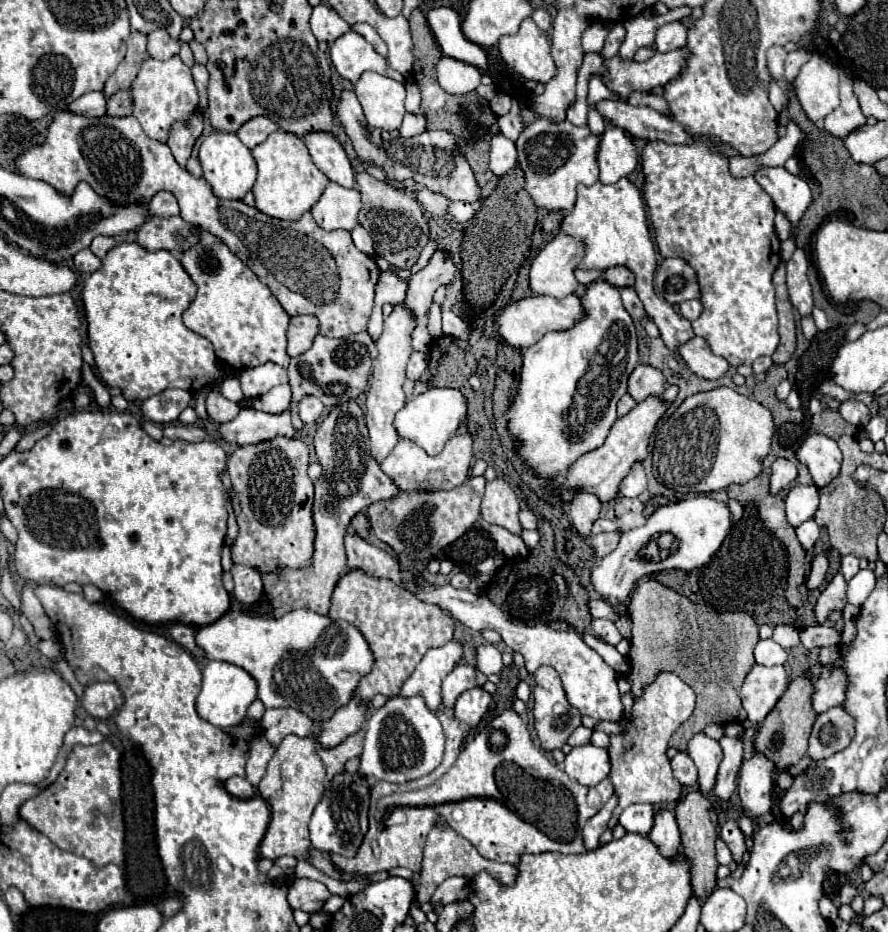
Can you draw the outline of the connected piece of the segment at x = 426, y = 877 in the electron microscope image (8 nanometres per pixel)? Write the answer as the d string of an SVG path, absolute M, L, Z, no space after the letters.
M438 815L436 821L434 821L434 827L432 831L428 833L428 839L426 839L426 847L424 847L424 859L422 859L422 869L420 869L420 887L416 891L416 903L418 907L424 905L434 889L446 881L448 877L468 877L472 879L476 873L480 871L488 871L490 875L496 875L502 883L512 883L512 879L516 879L516 867L514 865L506 865L506 863L492 863L484 857L480 857L480 853L472 847L470 841L466 841L464 837L460 837L450 825L444 823L444 819Z

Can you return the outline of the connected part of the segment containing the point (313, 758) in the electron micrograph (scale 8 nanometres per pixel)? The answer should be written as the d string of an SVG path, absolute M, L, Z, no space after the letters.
M298 735L284 737L284 741L276 747L276 751L268 763L266 775L262 777L262 781L258 785L260 797L270 805L270 811L272 811L272 819L270 819L266 837L260 845L260 853L262 853L262 857L272 859L272 861L276 861L282 855L294 855L300 863L300 865L296 865L296 877L322 881L328 887L328 891L334 895L342 895L342 897L356 895L358 891L362 891L364 887L368 887L372 883L368 877L340 881L340 879L328 877L314 865L308 865L308 857L310 857L308 851L312 849L310 839L308 839L308 821L312 817L316 803L320 801L320 795L324 793L324 787L326 787L326 769L324 769L320 755L316 753L314 741L310 737L298 737Z

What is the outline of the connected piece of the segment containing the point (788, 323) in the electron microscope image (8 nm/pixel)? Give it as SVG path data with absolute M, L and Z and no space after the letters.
M784 265L774 271L774 287L776 287L776 307L778 307L778 321L780 321L780 345L774 351L772 359L776 365L786 363L794 351L796 351L796 325L794 325L794 315L792 315L792 305L788 299L786 291L786 281L784 281Z

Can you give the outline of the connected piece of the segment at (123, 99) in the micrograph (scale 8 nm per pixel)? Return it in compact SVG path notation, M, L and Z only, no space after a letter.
M118 91L108 99L108 113L110 117L126 117L132 113L132 99L130 91Z

